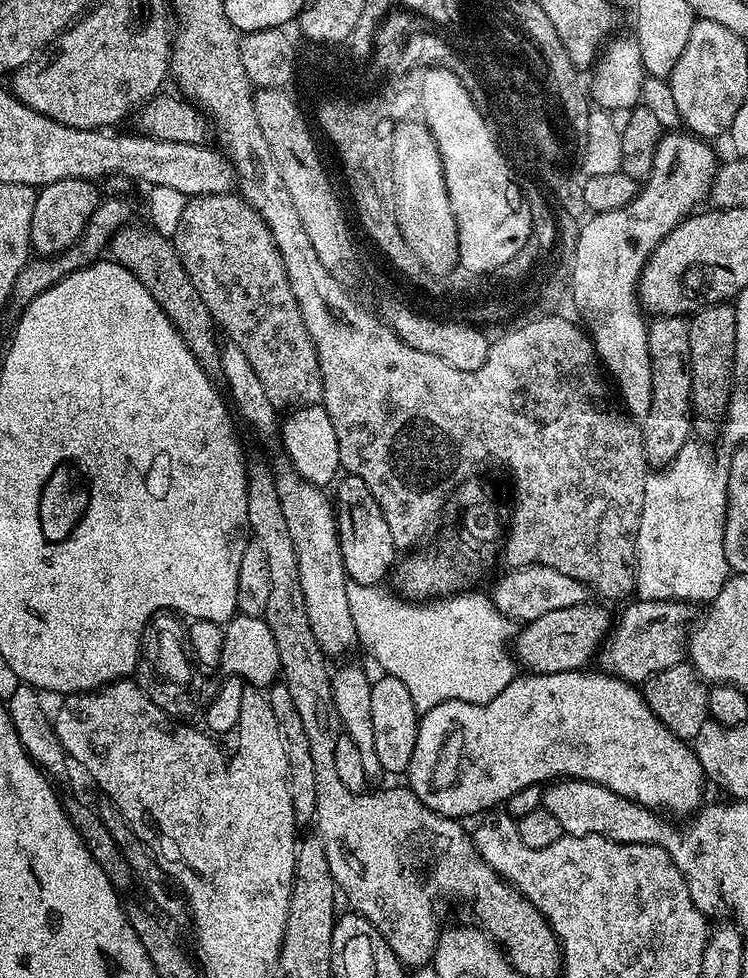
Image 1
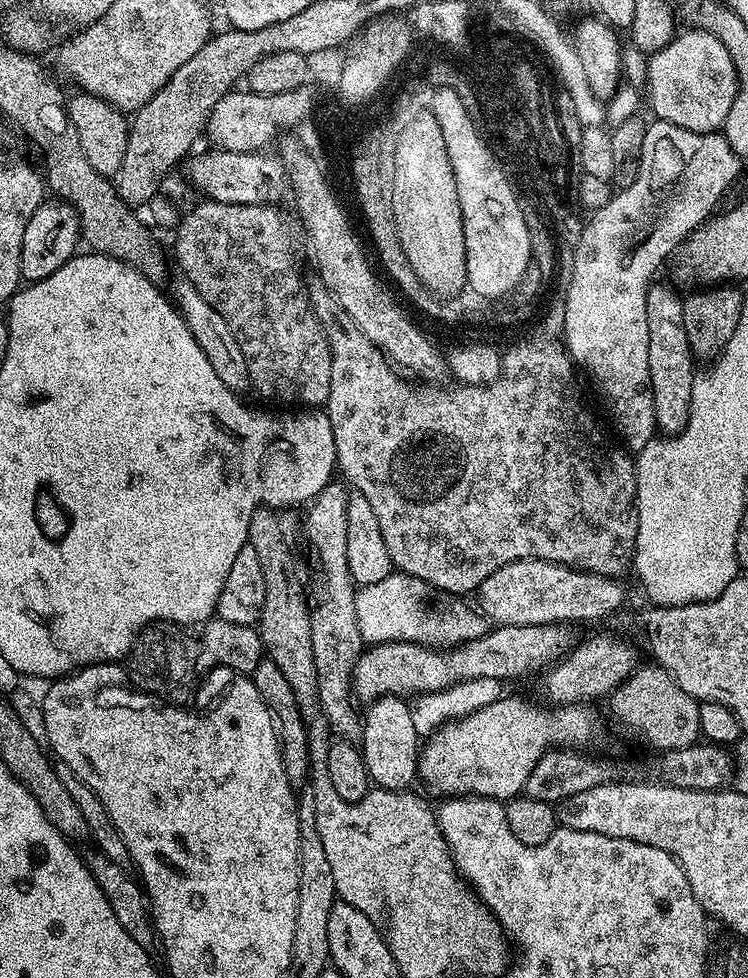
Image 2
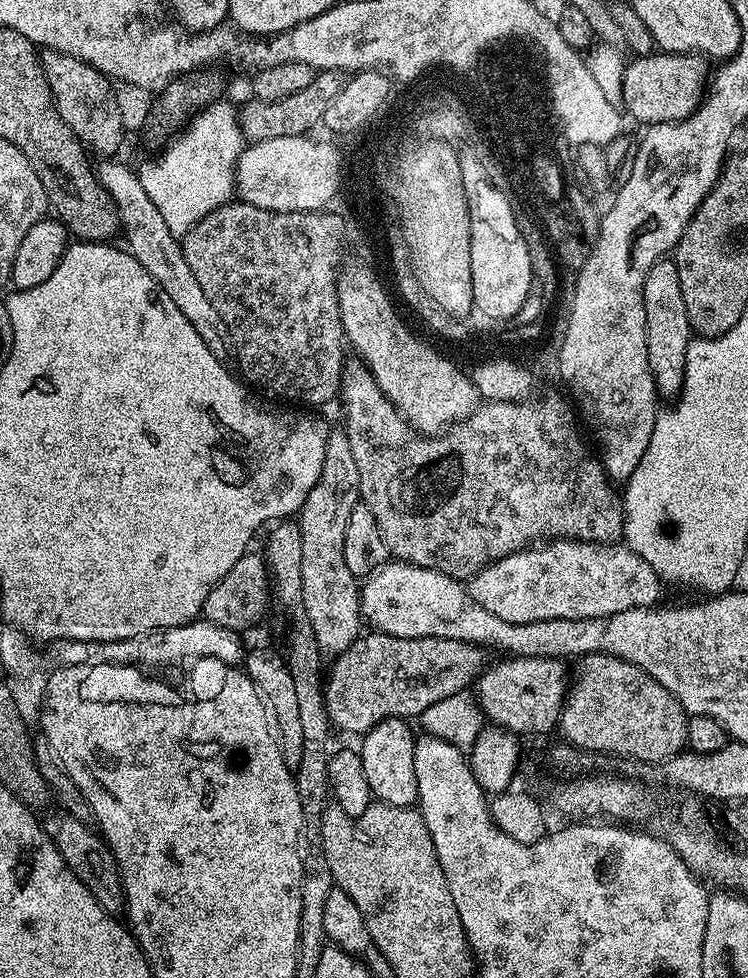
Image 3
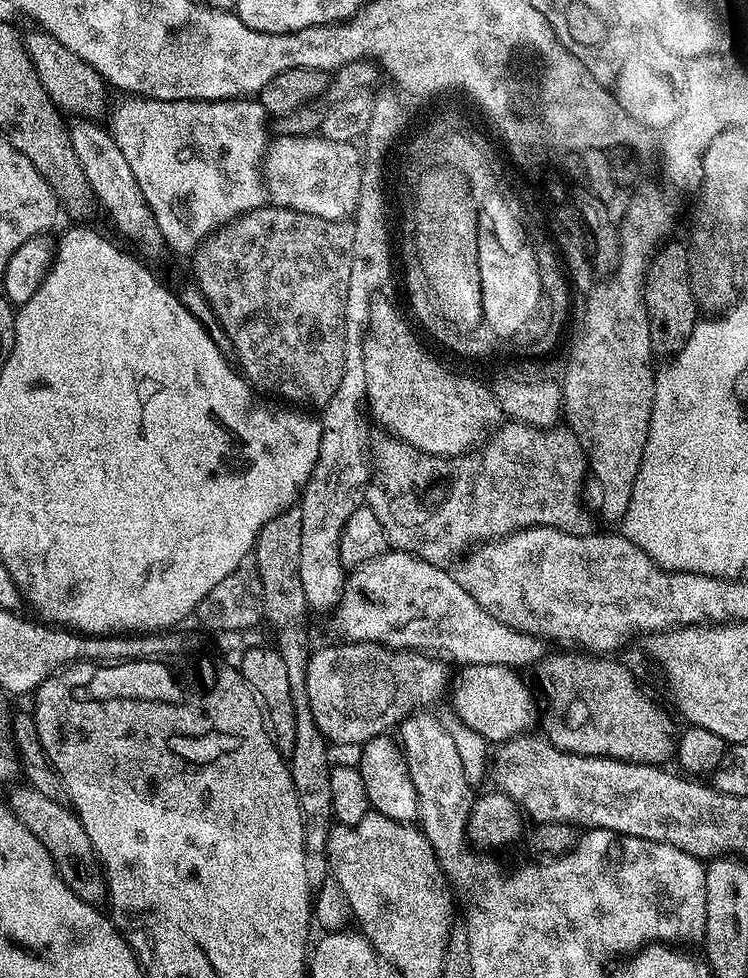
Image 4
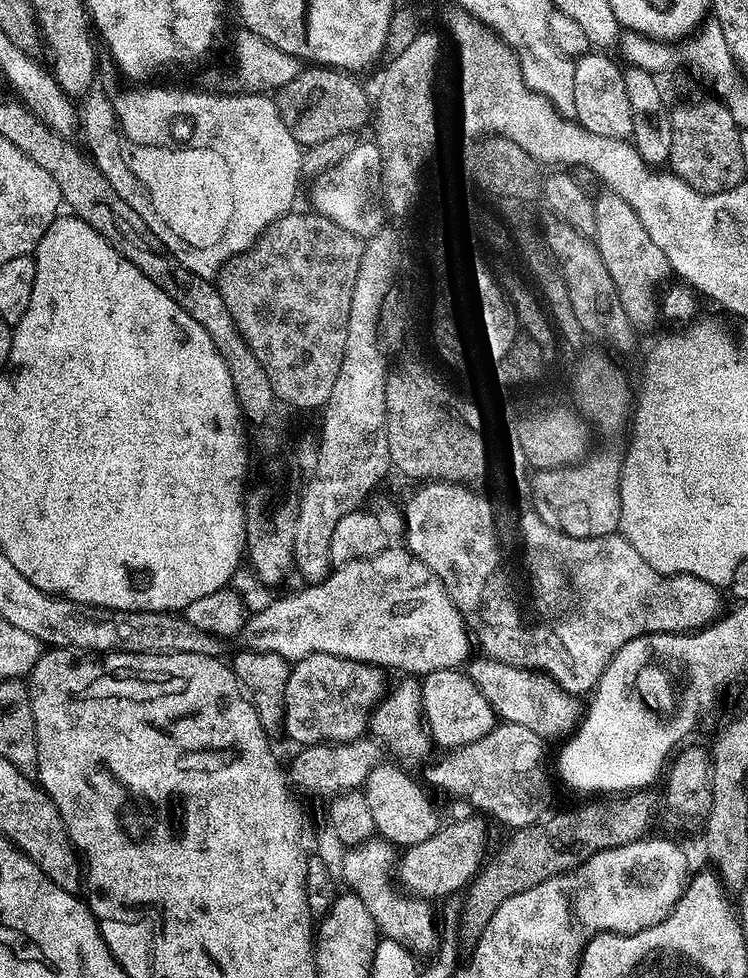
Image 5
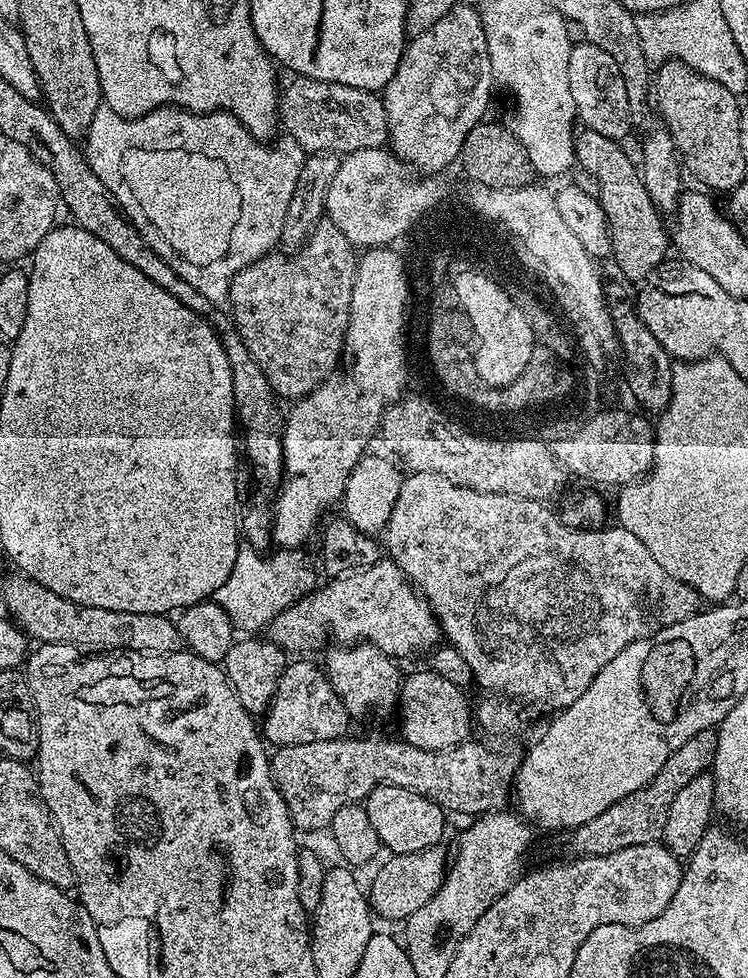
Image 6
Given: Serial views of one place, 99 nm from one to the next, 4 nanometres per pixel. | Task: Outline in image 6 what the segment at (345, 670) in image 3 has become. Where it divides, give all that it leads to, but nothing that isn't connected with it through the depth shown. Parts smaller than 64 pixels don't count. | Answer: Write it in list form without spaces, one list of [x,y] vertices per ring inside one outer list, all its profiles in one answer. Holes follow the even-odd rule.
[[[296,658],[287,665],[278,678],[278,690],[268,711],[262,716],[262,735],[269,745],[305,744],[319,740],[338,740],[350,723],[350,717],[339,694],[328,681],[328,673],[319,663],[311,664],[308,658]]]

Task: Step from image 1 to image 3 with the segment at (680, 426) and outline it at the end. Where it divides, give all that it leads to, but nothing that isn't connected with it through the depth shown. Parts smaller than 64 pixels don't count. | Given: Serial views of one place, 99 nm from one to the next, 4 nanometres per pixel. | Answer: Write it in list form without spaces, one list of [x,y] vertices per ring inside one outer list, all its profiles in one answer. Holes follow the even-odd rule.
[[[672,258],[660,260],[644,279],[644,305],[646,306],[646,354],[648,368],[661,397],[679,397],[684,385],[686,350],[694,333],[686,318],[686,302],[682,298],[682,282],[678,282],[676,261]]]

